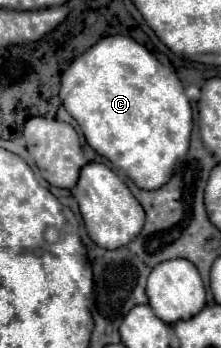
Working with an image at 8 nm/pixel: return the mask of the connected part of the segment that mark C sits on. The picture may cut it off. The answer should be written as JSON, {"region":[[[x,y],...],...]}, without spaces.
{"region":[[[107,36],[75,58],[61,76],[59,98],[65,110],[81,126],[87,144],[119,170],[123,170],[143,190],[157,190],[167,184],[176,164],[186,160],[193,118],[183,84],[175,72],[163,66],[145,46],[129,36]]]}

